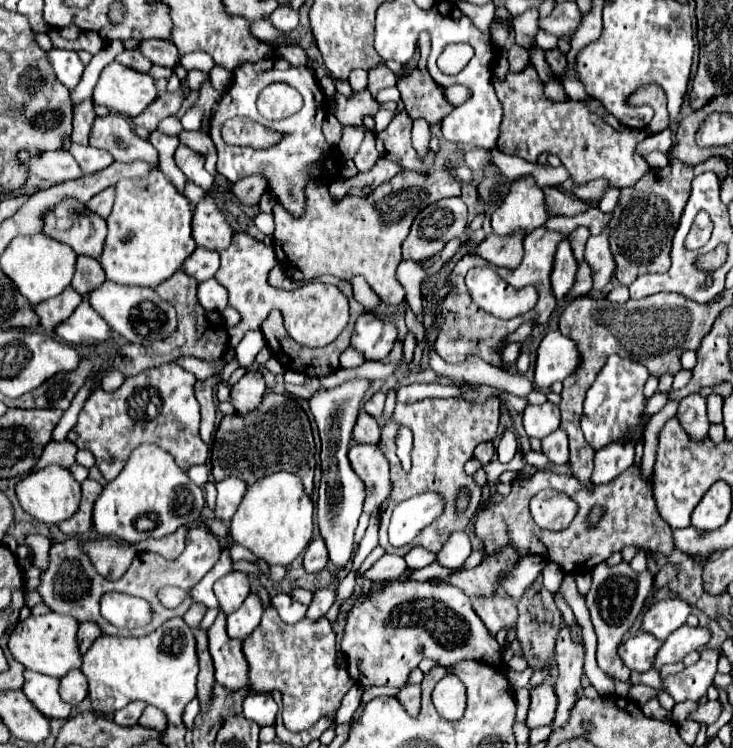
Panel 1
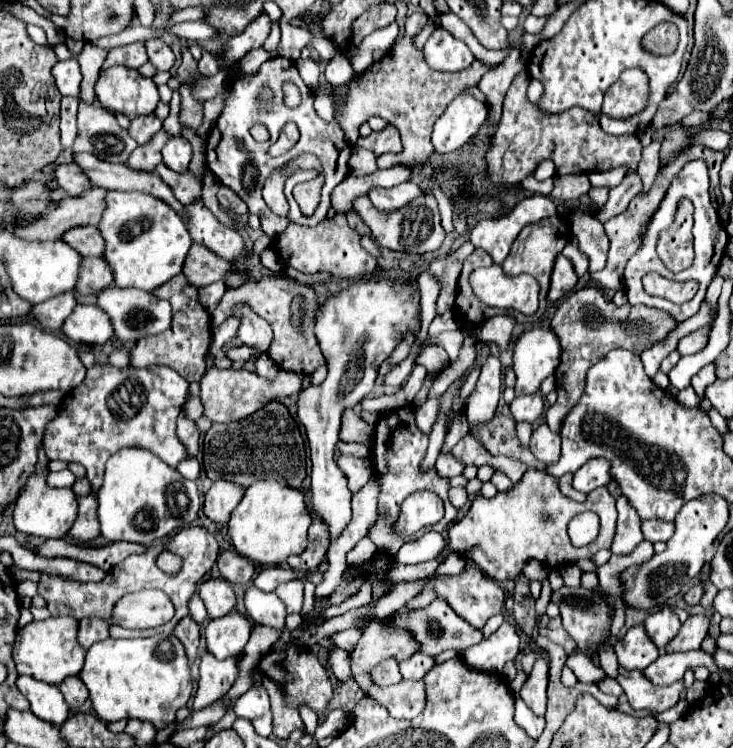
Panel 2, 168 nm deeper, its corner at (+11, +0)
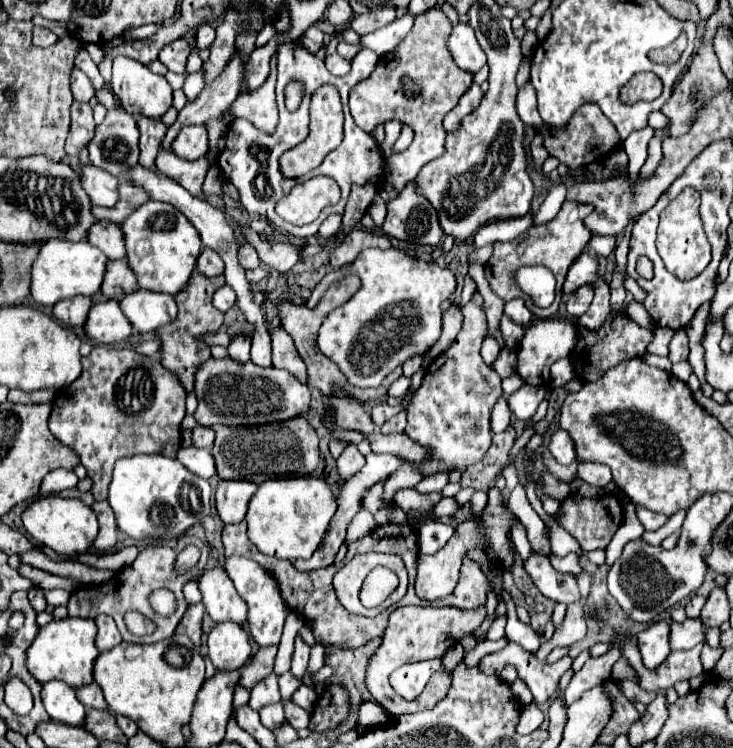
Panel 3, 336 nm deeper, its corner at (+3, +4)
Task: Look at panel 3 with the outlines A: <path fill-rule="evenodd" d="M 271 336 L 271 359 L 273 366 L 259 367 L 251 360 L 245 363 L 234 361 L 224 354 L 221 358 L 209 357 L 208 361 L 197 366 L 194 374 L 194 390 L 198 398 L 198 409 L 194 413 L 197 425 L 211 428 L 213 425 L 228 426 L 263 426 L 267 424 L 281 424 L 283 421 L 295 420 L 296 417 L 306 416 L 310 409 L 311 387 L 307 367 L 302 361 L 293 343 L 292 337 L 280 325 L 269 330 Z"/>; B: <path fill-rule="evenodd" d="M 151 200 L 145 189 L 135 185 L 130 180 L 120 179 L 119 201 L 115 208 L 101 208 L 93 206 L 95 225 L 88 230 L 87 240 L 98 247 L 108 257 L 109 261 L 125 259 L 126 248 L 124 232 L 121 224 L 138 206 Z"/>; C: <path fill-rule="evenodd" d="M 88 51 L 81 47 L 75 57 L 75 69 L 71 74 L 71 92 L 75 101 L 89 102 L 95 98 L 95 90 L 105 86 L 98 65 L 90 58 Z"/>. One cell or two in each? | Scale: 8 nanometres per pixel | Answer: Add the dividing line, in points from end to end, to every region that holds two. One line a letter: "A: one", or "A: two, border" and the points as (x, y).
A: two, border (273, 366), (286, 369), (307, 385)
B: two, border (96, 220), (107, 219), (116, 222), (120, 226)
C: two, border (75, 68), (78, 67), (87, 76), (95, 89)

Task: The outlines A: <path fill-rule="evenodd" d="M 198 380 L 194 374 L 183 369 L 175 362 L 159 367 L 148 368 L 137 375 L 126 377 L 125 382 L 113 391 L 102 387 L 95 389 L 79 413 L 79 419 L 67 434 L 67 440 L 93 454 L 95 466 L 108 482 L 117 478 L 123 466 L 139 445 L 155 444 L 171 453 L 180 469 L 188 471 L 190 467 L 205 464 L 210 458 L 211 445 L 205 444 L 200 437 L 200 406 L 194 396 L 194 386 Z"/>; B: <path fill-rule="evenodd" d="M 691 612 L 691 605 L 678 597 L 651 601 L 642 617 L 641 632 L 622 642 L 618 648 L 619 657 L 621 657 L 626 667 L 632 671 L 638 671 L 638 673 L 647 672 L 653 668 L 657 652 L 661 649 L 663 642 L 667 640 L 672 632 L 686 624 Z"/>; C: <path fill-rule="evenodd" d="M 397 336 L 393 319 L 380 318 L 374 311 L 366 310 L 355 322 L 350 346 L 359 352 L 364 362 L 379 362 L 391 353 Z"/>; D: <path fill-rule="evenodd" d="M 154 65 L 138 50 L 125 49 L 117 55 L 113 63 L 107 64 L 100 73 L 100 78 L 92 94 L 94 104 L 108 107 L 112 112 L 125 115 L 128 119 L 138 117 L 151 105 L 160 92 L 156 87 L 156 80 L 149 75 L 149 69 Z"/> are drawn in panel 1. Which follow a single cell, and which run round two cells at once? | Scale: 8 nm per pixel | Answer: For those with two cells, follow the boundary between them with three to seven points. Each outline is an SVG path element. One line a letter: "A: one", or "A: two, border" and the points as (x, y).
A: one
B: two, border (641, 631), (649, 632), (662, 642)
C: one
D: two, border (116, 60), (130, 68), (147, 73)

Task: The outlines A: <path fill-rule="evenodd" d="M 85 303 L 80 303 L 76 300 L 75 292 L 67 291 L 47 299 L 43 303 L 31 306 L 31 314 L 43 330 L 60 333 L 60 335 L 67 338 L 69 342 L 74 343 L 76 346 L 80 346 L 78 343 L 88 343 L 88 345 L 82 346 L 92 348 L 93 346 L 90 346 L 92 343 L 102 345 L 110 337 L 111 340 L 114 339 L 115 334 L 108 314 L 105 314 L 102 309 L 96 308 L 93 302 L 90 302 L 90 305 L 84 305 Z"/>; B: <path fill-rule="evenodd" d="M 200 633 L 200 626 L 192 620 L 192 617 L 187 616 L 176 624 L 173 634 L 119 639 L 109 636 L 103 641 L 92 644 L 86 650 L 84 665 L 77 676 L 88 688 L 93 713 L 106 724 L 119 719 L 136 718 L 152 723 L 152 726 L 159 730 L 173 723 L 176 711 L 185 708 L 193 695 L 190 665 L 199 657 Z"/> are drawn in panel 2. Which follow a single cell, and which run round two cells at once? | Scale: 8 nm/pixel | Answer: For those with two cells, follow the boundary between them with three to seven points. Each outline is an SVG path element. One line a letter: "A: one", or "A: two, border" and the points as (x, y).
A: two, border (78, 302), (60, 325), (60, 332)
B: two, border (173, 633), (183, 646), (190, 664)

